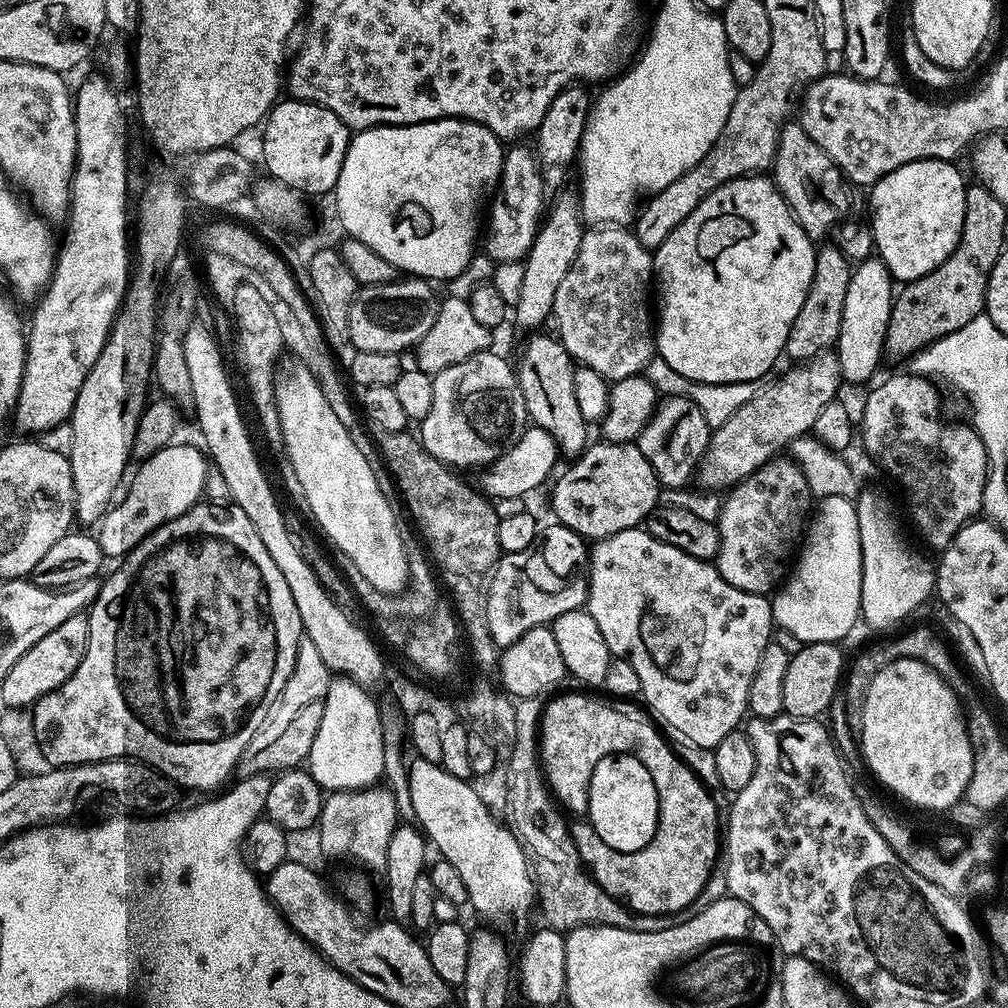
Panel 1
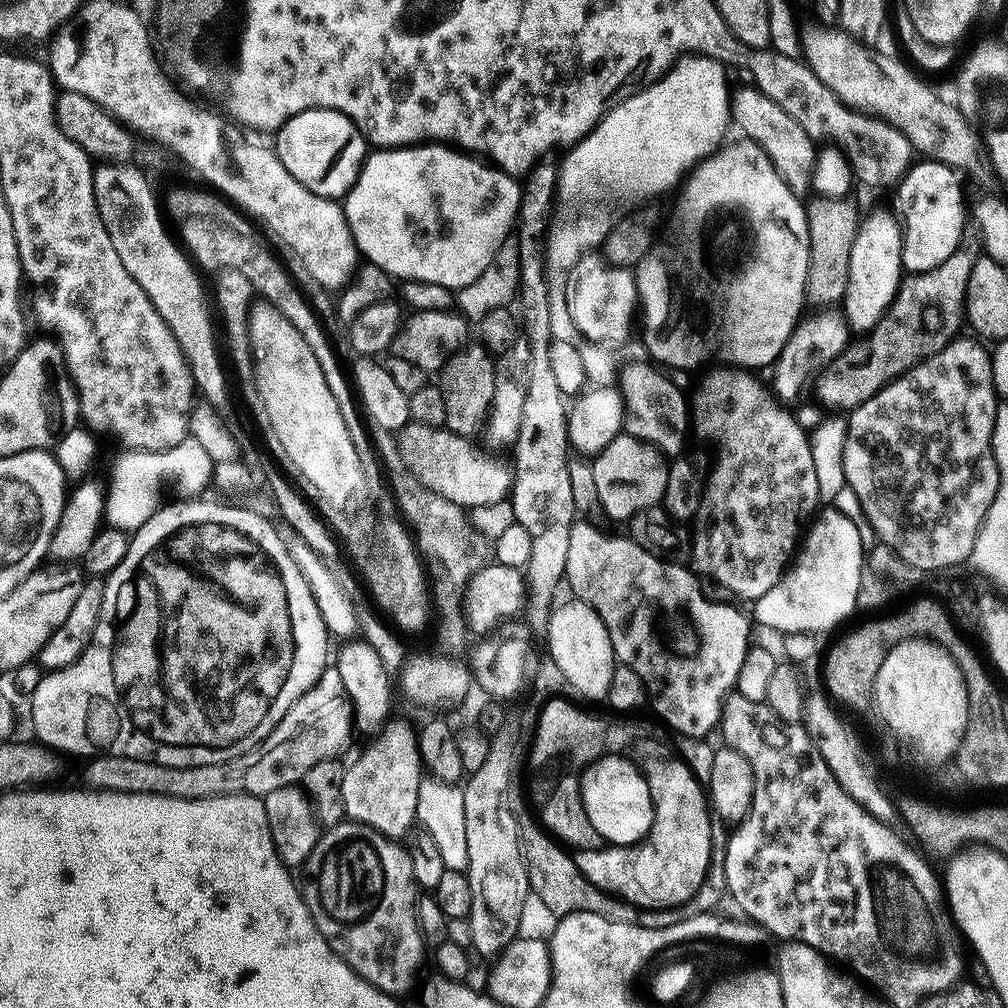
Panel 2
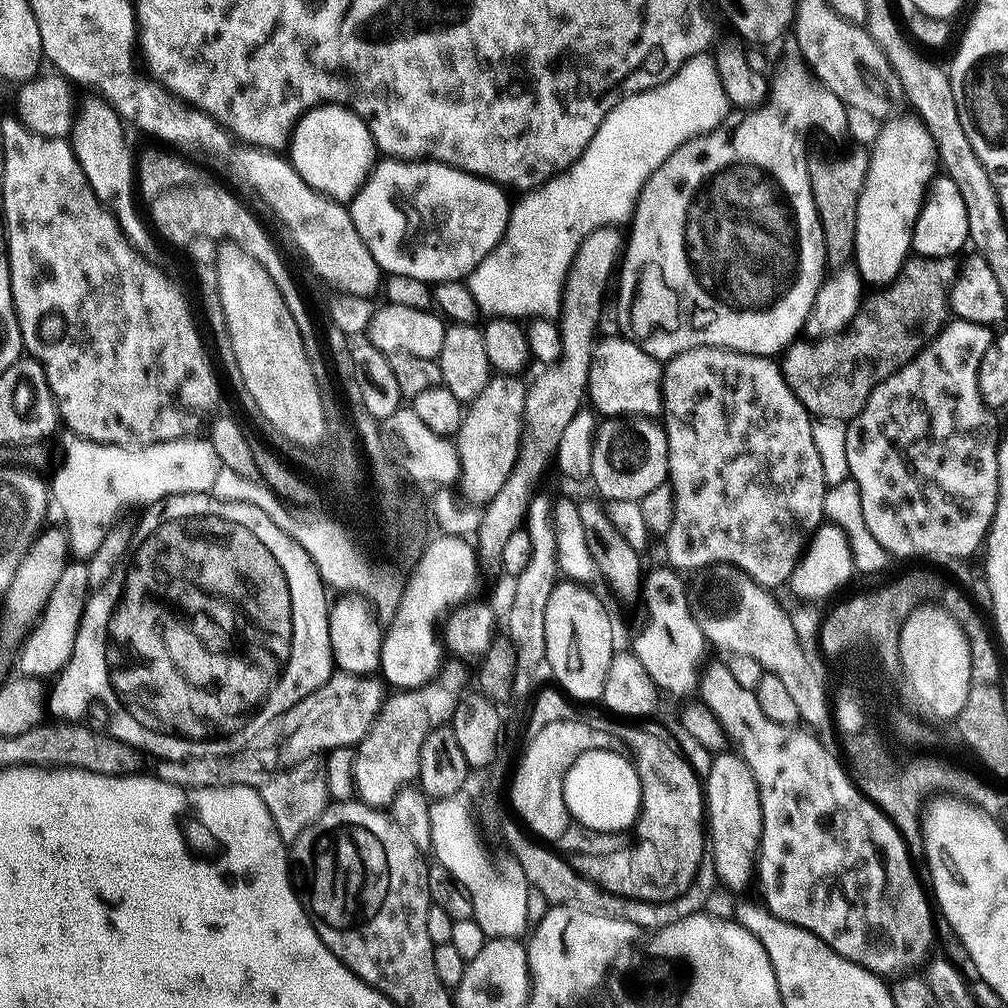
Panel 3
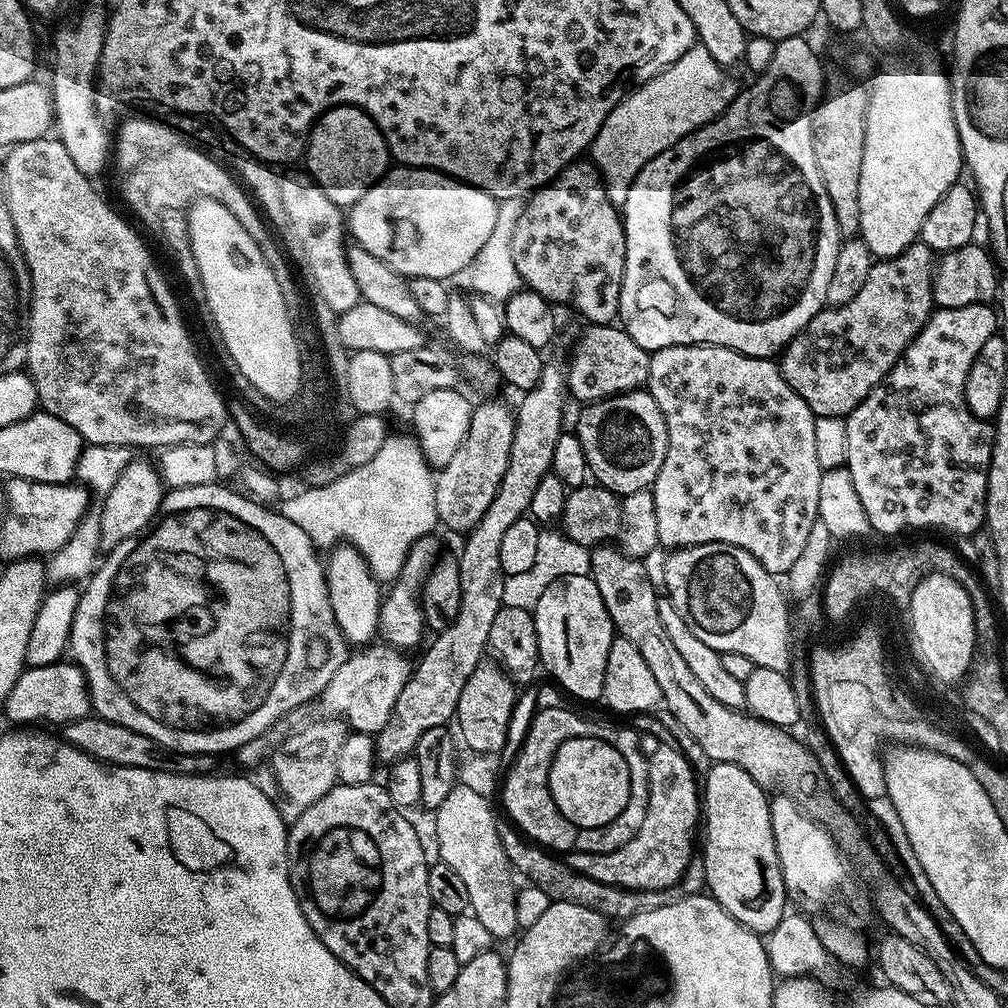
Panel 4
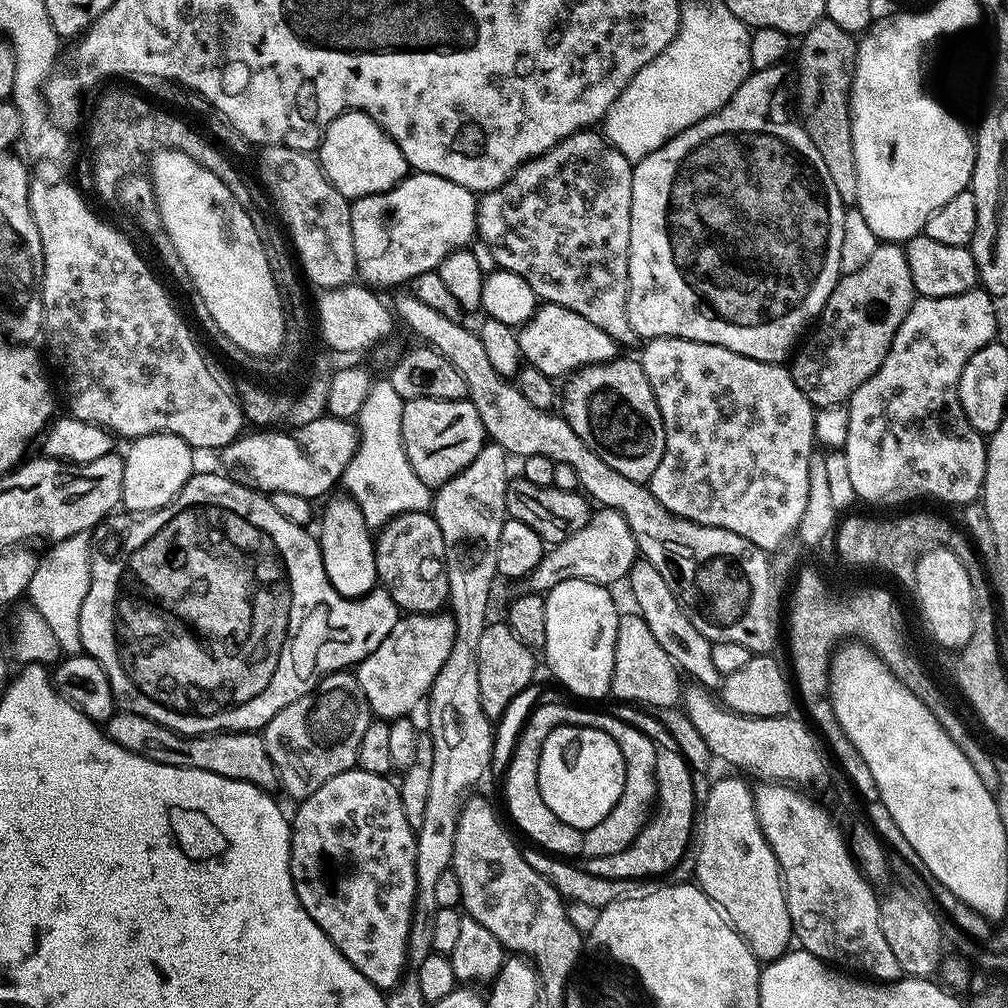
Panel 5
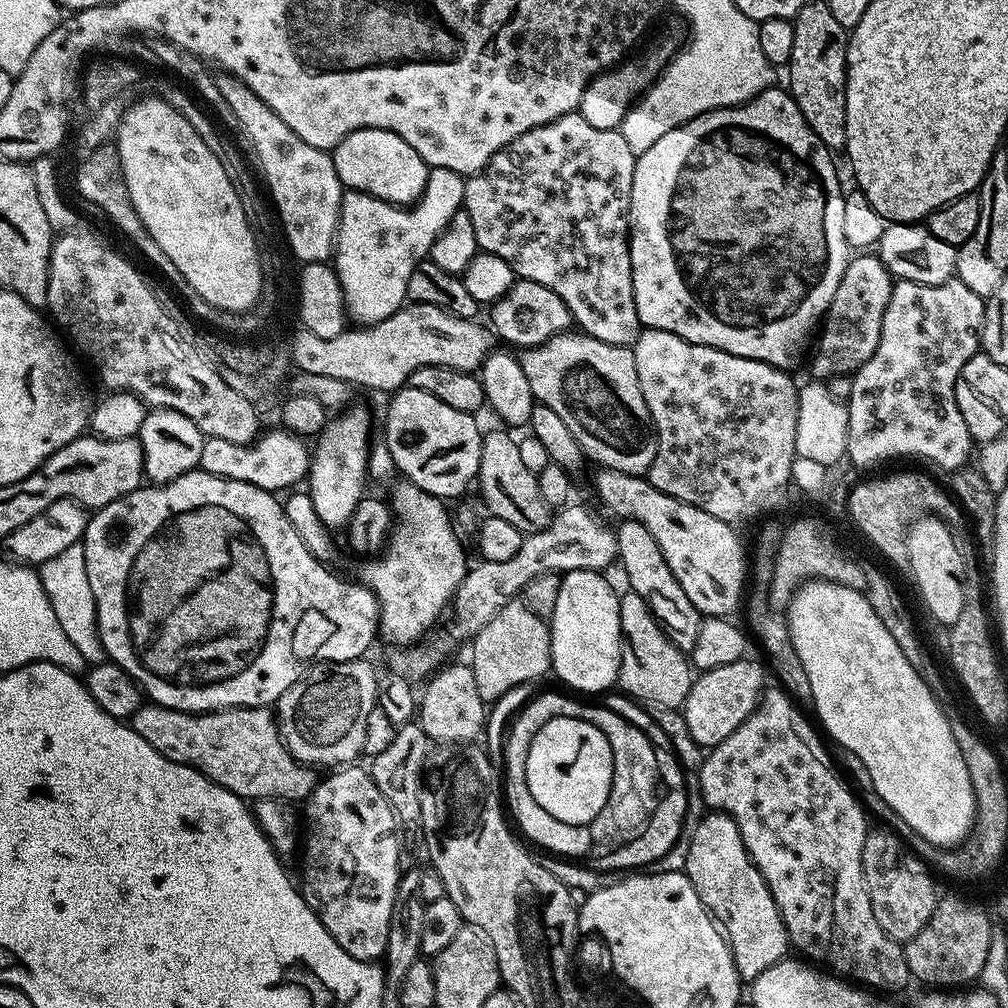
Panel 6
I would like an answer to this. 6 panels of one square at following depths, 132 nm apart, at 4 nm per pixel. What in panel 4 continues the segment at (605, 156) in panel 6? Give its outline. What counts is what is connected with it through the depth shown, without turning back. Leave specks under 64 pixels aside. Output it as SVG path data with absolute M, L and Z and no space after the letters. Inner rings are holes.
M580 158L569 164L555 180L527 197L510 238L510 254L514 254L514 266L521 281L531 291L557 305L572 303L588 319L589 325L612 324L620 315L620 291L626 266L624 225L617 205L608 199L600 169L585 160Z

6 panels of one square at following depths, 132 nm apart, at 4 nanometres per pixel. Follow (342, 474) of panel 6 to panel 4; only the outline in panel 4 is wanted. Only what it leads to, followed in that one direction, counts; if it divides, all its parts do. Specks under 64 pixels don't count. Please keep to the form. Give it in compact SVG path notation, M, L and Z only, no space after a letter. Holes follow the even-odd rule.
M340 546L326 560L328 597L344 639L352 646L368 646L377 639L382 584L371 572L366 558L354 547ZM360 644L360 645L356 645Z

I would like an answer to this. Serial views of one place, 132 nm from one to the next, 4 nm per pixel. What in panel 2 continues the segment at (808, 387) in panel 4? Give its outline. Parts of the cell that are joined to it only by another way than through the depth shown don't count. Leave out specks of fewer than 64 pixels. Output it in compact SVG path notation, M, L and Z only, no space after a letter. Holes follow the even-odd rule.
M965 238L960 241L960 247L946 258L934 270L926 270L915 274L908 274L901 279L900 289L892 299L892 304L879 323L872 328L872 331L857 342L849 343L844 353L835 360L830 367L825 368L819 377L820 400L828 408L845 408L851 410L866 402L878 390L882 390L897 376L903 372L910 371L913 366L920 364L926 358L938 354L950 341L961 335L960 327L966 324L966 305L968 302L968 283L970 272L974 270L974 264L980 260L982 255L982 244L979 239Z

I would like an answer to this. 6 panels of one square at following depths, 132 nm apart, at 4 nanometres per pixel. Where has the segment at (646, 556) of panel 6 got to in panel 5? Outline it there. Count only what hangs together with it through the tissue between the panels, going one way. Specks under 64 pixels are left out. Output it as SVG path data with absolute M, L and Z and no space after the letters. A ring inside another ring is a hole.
M640 558L629 570L626 577L627 584L632 591L632 600L636 603L633 604L635 611L640 613L646 626L650 626L650 634L658 638L658 646L662 646L662 650L670 654L677 669L685 677L704 685L709 690L719 689L722 677L720 671L715 668L714 661L710 659L713 643L702 634L698 634L698 630L694 630L694 622L690 622L690 618L686 618L686 614L680 609L679 602L674 598L670 586L666 586L662 574L658 574L658 570L654 570L654 566L650 566L648 560Z

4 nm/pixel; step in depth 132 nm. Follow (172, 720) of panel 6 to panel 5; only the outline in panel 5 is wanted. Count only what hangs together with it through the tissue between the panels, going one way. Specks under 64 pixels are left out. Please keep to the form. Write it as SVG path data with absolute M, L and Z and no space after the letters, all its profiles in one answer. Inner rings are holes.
M117 710L106 721L106 731L118 746L154 762L210 770L214 774L222 774L222 778L251 782L265 790L275 789L275 784L276 787L278 784L278 773L264 745L264 737L256 732L209 732L207 736L183 736L181 732L170 730L142 714L123 710Z

